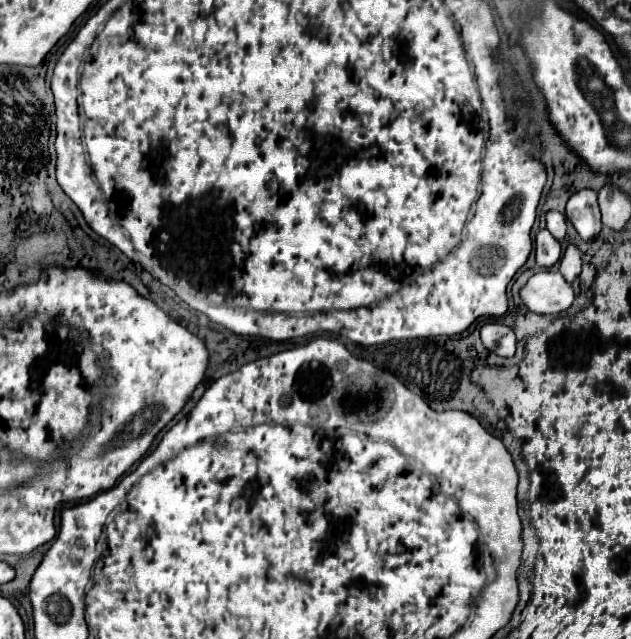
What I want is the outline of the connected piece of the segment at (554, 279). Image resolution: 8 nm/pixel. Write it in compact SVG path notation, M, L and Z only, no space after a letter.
M550 270L536 272L520 290L520 296L528 310L536 314L560 314L574 302L572 284L560 272Z

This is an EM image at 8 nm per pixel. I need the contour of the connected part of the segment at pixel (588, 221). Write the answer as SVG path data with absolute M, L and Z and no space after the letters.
M584 188L584 190L578 190L576 194L572 194L566 204L566 218L574 224L574 228L582 236L582 240L586 240L586 242L594 240L602 230L596 192L590 188Z

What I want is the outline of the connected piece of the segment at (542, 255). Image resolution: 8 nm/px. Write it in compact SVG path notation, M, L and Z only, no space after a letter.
M540 230L536 234L536 264L542 268L550 268L552 264L558 262L560 254L562 254L560 242L548 230Z

